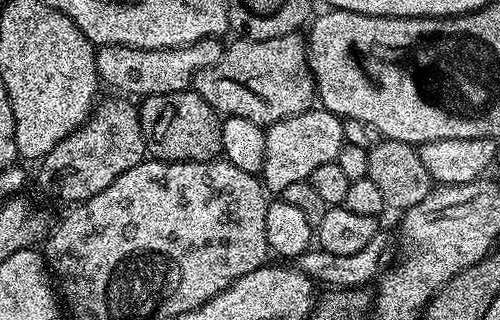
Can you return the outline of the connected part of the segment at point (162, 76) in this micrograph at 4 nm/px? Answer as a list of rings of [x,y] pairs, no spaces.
[[[219,39],[199,40],[193,44],[187,44],[184,48],[159,48],[158,50],[146,50],[145,48],[131,48],[130,46],[110,46],[105,44],[96,49],[96,69],[101,81],[112,88],[117,88],[117,93],[127,94],[132,98],[143,98],[154,94],[170,94],[171,92],[185,91],[191,85],[192,80],[198,74],[198,70],[206,70],[206,66],[214,66],[218,58],[224,53],[225,45]]]

